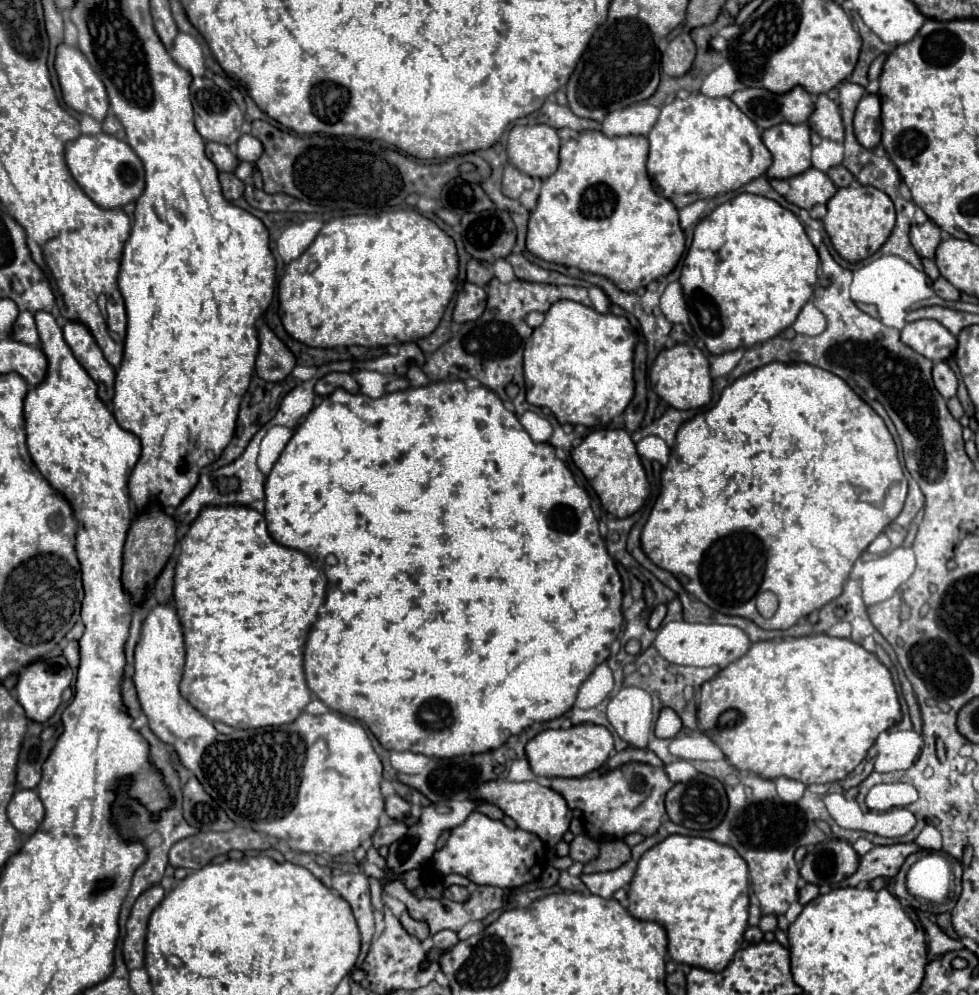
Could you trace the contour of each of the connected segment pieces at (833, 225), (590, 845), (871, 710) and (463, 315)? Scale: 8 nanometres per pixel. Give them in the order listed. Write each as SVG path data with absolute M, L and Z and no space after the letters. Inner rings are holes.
M846 186L828 200L828 212L822 218L824 228L836 248L836 252L848 262L860 262L872 256L890 236L896 220L894 204L890 196L874 186Z
M580 834L570 842L570 858L574 862L590 862L596 858L596 840L588 834Z
M814 634L814 636L800 636L800 638L790 638L790 640L766 640L766 642L756 642L740 660L734 660L728 664L724 670L716 674L716 678L708 680L702 690L700 690L700 702L698 702L698 722L704 730L704 734L720 746L724 752L726 760L736 768L736 770L746 770L754 772L762 778L792 778L798 780L806 786L810 784L826 784L826 782L836 782L846 778L848 774L854 772L854 768L866 758L868 748L876 742L878 734L892 728L898 724L902 718L900 714L900 704L898 704L898 694L890 676L890 670L876 658L876 654L864 650L860 644L848 640L848 638L832 638L828 634Z
M464 284L464 288L456 296L456 306L454 306L452 320L458 322L458 324L476 320L476 318L482 316L484 308L486 308L484 288L476 286L476 284Z

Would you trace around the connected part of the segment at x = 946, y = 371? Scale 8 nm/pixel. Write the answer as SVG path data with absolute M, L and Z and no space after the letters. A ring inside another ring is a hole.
M938 362L938 364L934 364L932 376L934 376L936 390L938 390L946 400L952 398L952 396L956 396L958 380L956 380L956 374L952 372L952 368L950 368L946 362Z

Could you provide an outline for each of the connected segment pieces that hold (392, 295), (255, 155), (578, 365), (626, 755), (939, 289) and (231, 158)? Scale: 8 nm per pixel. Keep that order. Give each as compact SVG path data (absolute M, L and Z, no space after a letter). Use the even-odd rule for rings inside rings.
M412 208L382 212L376 216L356 214L326 222L312 248L292 260L278 284L280 318L286 332L316 348L336 346L388 346L424 338L438 326L456 286L458 254L454 240Z
M242 134L236 144L236 156L244 162L256 162L262 156L262 142L252 134Z
M560 300L550 306L542 326L534 328L532 336L526 340L523 353L526 400L534 406L550 408L560 424L584 424L588 428L608 424L614 416L624 412L634 397L635 346L634 328L624 316L600 314L580 302Z
M630 746L630 748L610 756L610 760L606 762L606 768L608 770L616 770L622 764L628 764L628 762L642 762L642 764L650 764L650 766L664 766L662 760L652 750L648 750L648 748L632 748Z
M940 276L938 280L934 280L932 290L934 290L940 298L944 298L944 300L952 300L952 302L960 300L960 292L958 292L946 278L942 278L942 276Z
M208 142L206 144L206 154L208 158L216 164L218 170L222 172L234 172L236 166L240 164L240 160L232 154L232 150L224 144L216 144L216 142Z

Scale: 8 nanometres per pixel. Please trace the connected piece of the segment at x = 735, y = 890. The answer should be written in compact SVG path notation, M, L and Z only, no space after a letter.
M672 834L640 858L628 890L628 900L628 912L632 916L658 922L666 930L668 954L676 964L722 972L738 952L748 928L748 864L732 846L708 838Z

